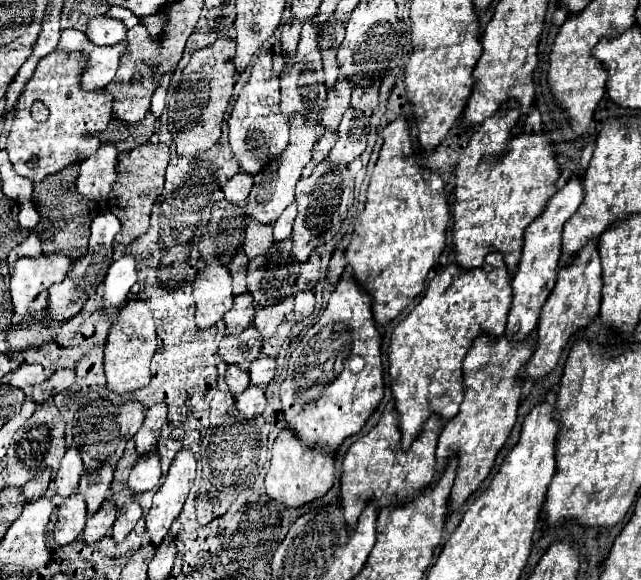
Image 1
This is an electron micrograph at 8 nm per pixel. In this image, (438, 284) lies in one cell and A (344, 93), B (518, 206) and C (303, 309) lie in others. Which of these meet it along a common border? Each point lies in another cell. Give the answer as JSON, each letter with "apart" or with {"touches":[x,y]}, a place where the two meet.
{"A":"apart","B":{"touches":[483,263]},"C":"apart"}

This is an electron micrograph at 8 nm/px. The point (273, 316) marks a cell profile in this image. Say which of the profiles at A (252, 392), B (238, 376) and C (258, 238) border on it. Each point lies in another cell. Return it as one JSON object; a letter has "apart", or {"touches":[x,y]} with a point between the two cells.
{"A":"apart","B":"apart","C":"apart"}

